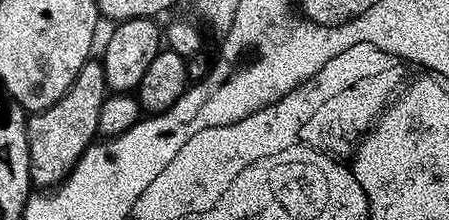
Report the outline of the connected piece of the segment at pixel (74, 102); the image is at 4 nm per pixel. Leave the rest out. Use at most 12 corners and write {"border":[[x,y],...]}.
{"border":[[89,60],[27,119],[31,185],[55,188],[97,141],[110,91]]}

